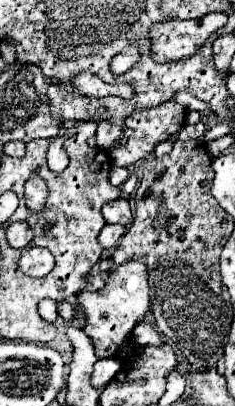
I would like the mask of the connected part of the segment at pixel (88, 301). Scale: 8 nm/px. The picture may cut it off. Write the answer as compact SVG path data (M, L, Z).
M126 261L116 267L108 279L104 289L100 291L82 291L78 293L78 303L82 307L86 325L84 331L92 339L96 347L96 355L100 359L112 359L120 351L124 343L132 339L134 327L144 319L150 309L150 289L148 289L148 271L140 261Z

